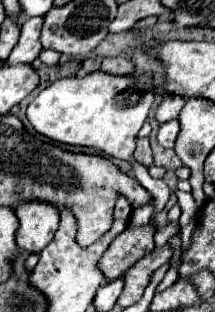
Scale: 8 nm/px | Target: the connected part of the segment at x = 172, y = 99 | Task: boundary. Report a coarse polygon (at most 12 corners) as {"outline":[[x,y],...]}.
{"outline":[[166,95],[156,109],[156,121],[176,119],[186,99]]}

